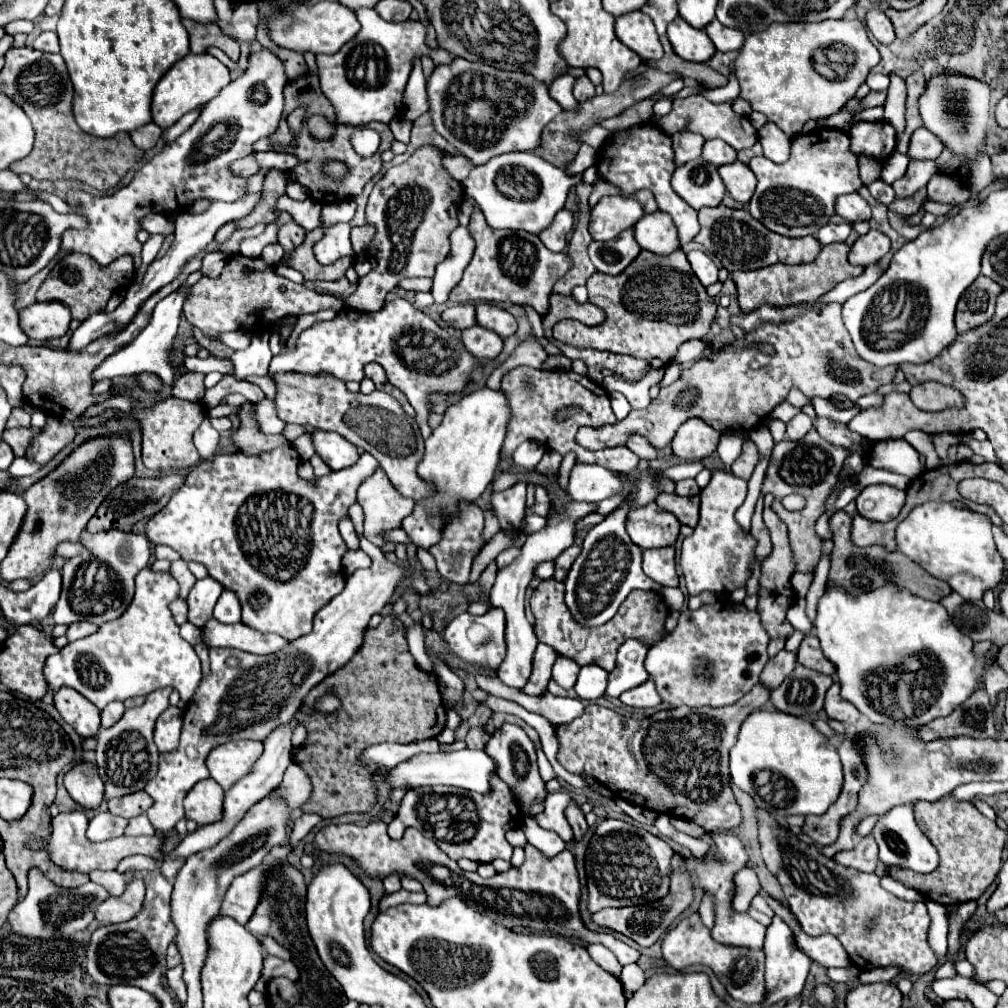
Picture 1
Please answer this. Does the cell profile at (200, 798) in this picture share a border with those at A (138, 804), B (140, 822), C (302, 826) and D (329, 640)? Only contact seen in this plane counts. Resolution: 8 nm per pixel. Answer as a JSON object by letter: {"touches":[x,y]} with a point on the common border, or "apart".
{"A":"apart","B":"apart","C":"apart","D":{"touches":[188,793]}}

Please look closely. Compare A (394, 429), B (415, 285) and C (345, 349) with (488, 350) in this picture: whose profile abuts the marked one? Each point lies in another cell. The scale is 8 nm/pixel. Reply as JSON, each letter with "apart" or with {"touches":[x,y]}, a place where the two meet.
{"A":"apart","B":"apart","C":{"touches":[466,348]}}

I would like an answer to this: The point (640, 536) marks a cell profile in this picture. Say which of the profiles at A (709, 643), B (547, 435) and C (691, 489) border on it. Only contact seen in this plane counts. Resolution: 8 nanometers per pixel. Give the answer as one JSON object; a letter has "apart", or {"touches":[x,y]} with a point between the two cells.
{"A":"apart","B":"apart","C":"apart"}

